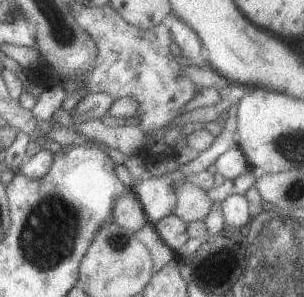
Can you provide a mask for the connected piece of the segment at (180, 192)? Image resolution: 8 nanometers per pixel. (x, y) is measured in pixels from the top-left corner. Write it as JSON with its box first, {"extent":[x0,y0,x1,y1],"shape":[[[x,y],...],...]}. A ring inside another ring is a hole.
{"extent":[173,182,213,223],"shape":[[[192,182],[174,184],[176,205],[173,207],[174,215],[183,219],[185,223],[203,220],[213,204],[213,201],[204,190]]]}

